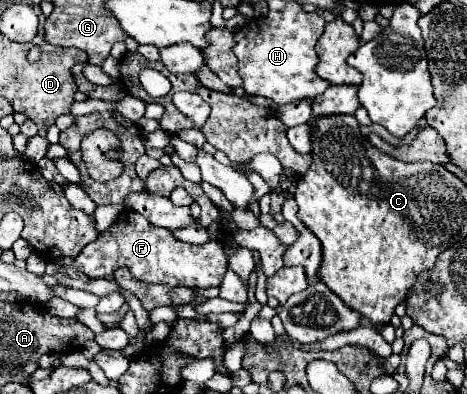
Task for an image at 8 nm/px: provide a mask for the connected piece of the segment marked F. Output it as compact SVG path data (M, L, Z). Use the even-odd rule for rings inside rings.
M122 212L122 216L118 216L116 222L94 242L86 244L74 260L74 268L90 278L104 278L120 266L126 266L138 280L148 284L208 288L220 286L226 274L228 258L224 254L222 242L218 240L210 240L200 246L184 244L176 240L170 230L152 226L144 216L136 212Z

